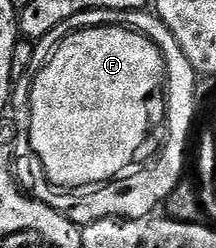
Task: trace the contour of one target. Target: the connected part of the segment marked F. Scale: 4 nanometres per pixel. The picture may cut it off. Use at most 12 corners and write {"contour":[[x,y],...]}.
{"contour":[[125,26],[70,34],[31,88],[51,187],[131,169],[166,61]]}

